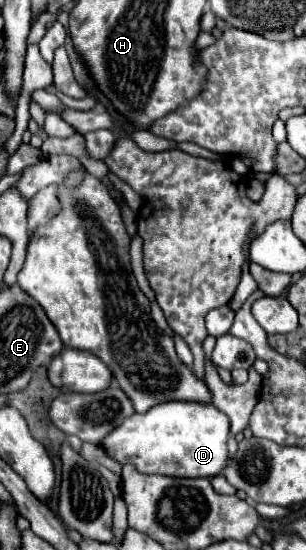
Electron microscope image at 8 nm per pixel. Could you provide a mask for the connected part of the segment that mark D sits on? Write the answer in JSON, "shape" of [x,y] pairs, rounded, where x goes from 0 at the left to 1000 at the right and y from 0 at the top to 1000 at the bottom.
{"shape":[[[559,729],[493,740],[480,751],[441,751],[356,787],[330,813],[395,845],[435,845],[474,864],[539,867],[703,867],[742,845],[748,758],[703,736],[624,736]]]}

